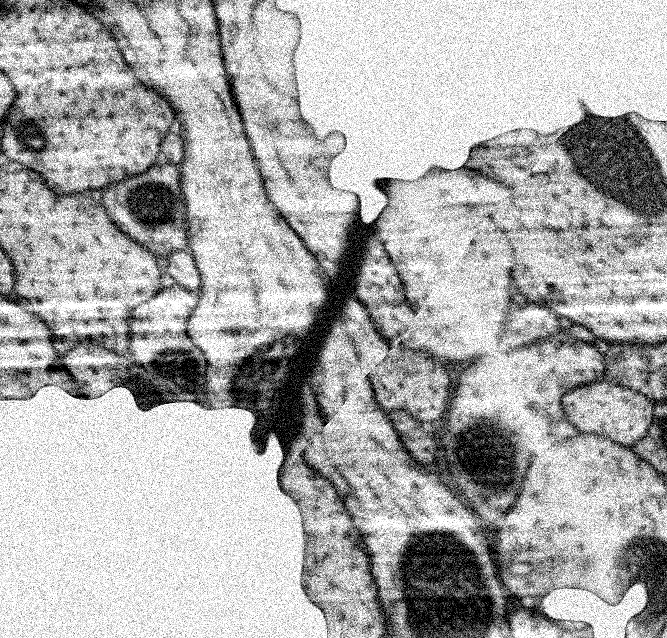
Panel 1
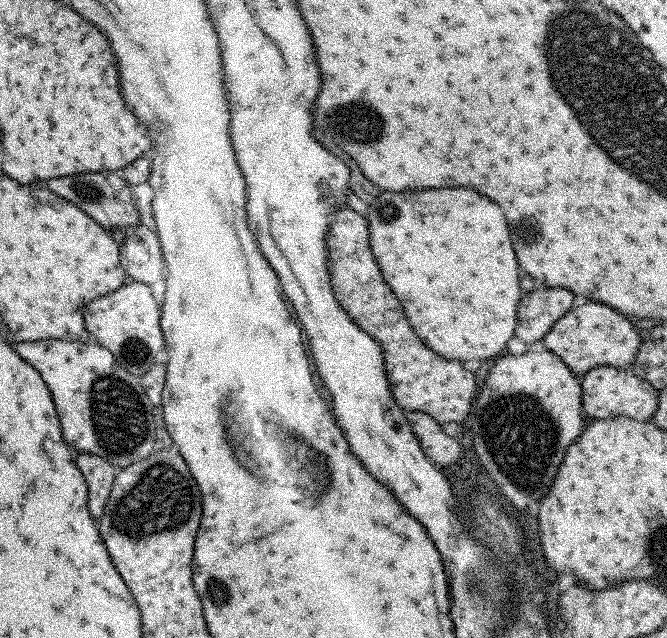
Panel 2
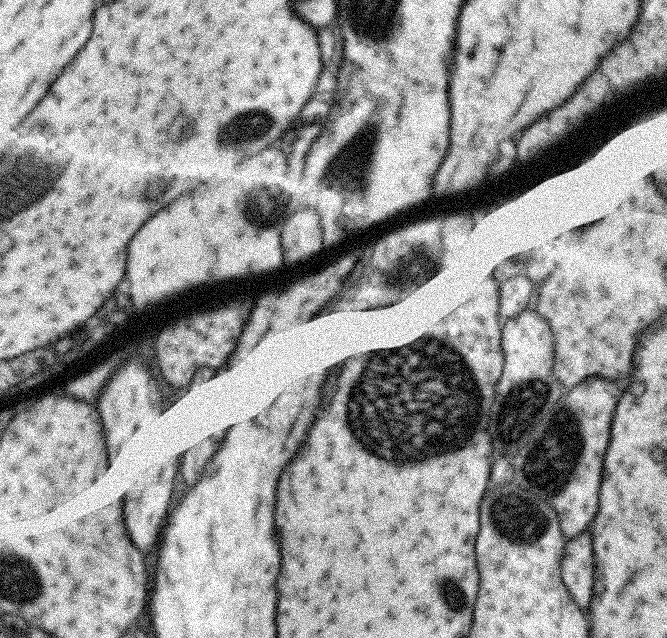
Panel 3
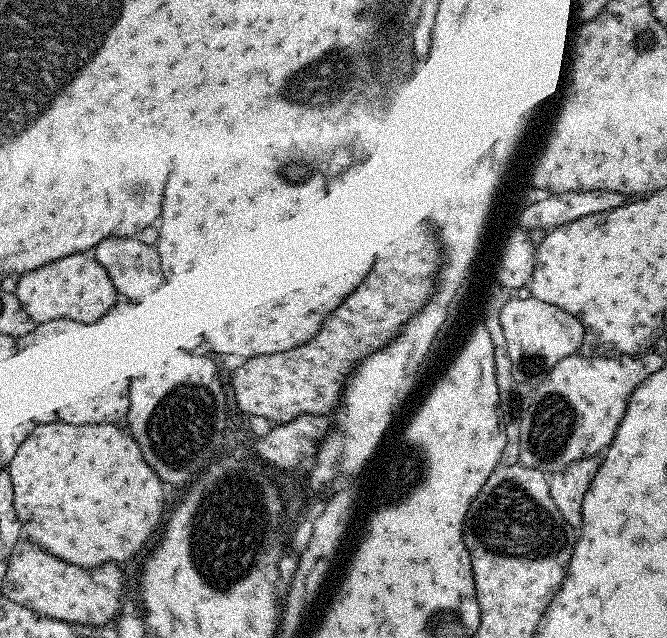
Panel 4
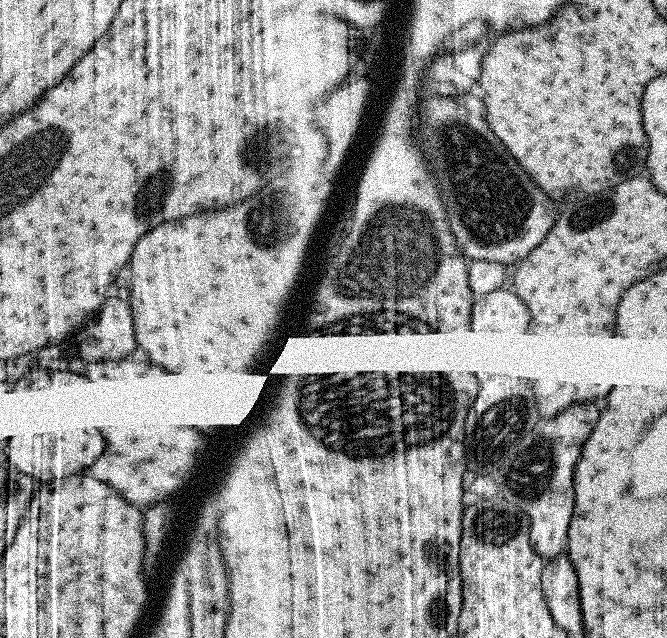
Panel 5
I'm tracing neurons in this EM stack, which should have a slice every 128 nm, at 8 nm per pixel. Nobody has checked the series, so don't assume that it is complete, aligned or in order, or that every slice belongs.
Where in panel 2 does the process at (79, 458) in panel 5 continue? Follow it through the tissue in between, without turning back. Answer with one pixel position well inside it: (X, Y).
(607, 391)

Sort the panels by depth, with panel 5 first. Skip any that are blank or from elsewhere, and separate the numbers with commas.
5, 3, 1, 2, 4

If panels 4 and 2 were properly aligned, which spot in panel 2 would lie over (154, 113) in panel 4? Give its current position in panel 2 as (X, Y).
(495, 144)

